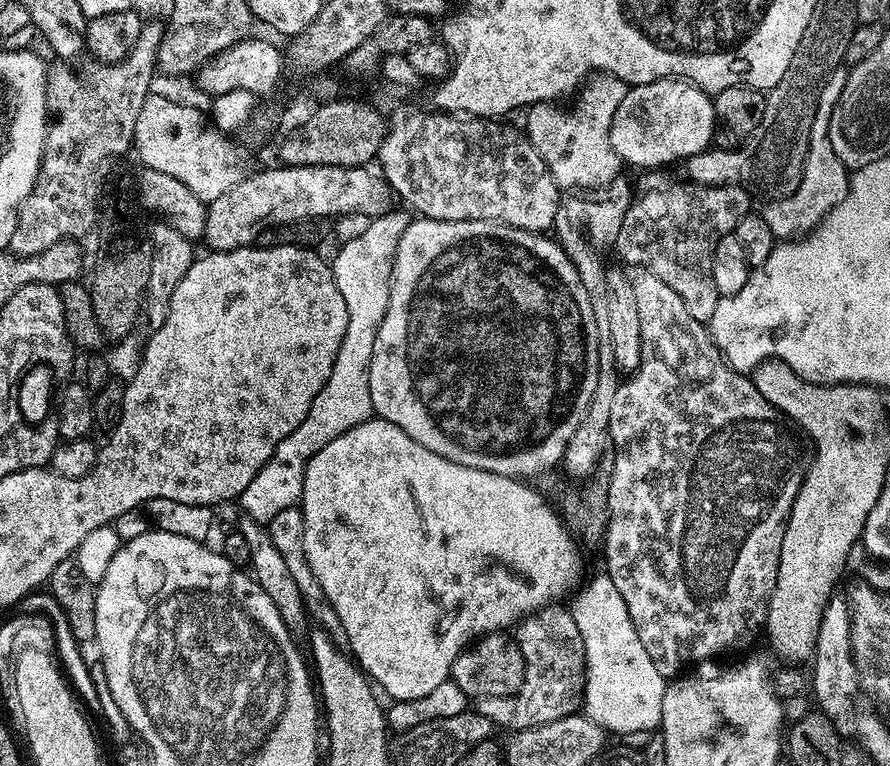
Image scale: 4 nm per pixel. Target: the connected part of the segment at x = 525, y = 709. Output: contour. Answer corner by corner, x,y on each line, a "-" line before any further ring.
553,602
524,617
514,628
514,639
525,660
524,684
515,696
484,697
474,700
474,711
485,716
493,726
512,728
513,733
543,724
558,722
581,707
585,681
583,640
567,607

